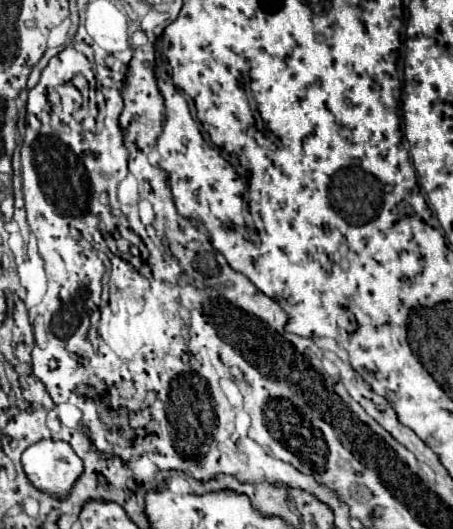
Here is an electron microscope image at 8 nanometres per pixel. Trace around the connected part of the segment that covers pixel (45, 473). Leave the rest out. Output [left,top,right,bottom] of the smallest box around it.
[21,440,83,500]

